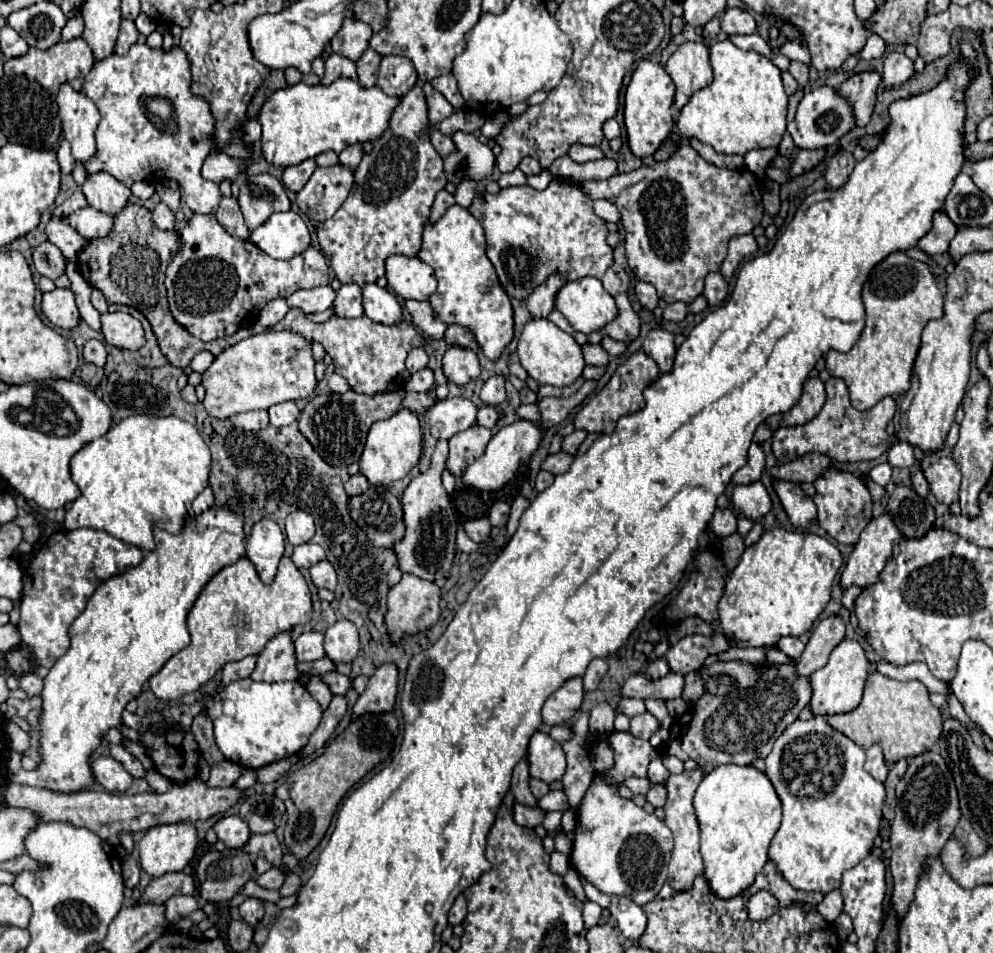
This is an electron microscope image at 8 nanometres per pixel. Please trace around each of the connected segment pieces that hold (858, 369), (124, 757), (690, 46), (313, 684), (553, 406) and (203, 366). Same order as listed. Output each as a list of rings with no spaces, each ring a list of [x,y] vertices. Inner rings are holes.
[[[902,251],[890,253],[870,271],[862,289],[862,301],[866,307],[866,327],[860,339],[848,353],[830,351],[826,355],[826,369],[832,377],[846,381],[850,401],[858,411],[872,409],[880,399],[904,395],[910,389],[922,329],[930,319],[944,315],[942,291],[930,267]]]
[[[112,745],[112,747],[110,747],[110,753],[112,753],[112,757],[114,757],[118,763],[124,765],[124,769],[126,769],[132,777],[136,777],[136,779],[144,777],[146,771],[144,771],[142,763],[140,763],[130,751],[126,751],[122,745]]]
[[[700,41],[680,45],[668,59],[666,71],[676,85],[674,107],[680,111],[698,89],[704,89],[712,83],[708,47]]]
[[[312,675],[310,677],[310,681],[304,685],[306,689],[308,689],[308,693],[320,703],[320,707],[322,709],[326,709],[328,705],[330,705],[330,701],[332,701],[332,693],[330,693],[330,689],[328,689],[328,685],[320,679],[320,677],[316,677],[316,675]]]
[[[584,381],[584,385],[574,395],[570,395],[566,399],[560,399],[560,397],[544,397],[544,399],[540,399],[538,409],[540,409],[542,419],[546,423],[564,421],[566,415],[594,391],[594,387],[596,387],[596,381]]]
[[[200,351],[200,353],[192,359],[190,367],[192,367],[194,371],[198,371],[198,373],[204,373],[204,371],[212,365],[212,361],[214,361],[214,355],[212,355],[212,353],[208,353],[208,351]]]

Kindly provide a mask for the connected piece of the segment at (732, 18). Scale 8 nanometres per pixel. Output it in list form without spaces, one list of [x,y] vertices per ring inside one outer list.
[[[732,7],[724,11],[722,31],[726,35],[750,35],[756,31],[756,21],[748,11]]]

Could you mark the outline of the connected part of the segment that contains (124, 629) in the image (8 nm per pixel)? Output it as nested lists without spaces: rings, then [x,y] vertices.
[[[210,509],[184,527],[184,533],[172,535],[168,531],[154,531],[156,549],[146,553],[138,567],[126,569],[122,575],[114,575],[104,581],[96,593],[88,599],[86,609],[74,619],[68,629],[70,647],[54,663],[54,667],[44,677],[42,711],[38,715],[38,753],[40,763],[32,771],[14,775],[14,781],[44,787],[60,793],[76,793],[94,783],[94,773],[90,767],[90,755],[100,747],[102,737],[110,727],[122,725],[122,711],[128,701],[136,699],[144,683],[162,669],[162,665],[190,643],[190,633],[186,629],[186,617],[198,599],[204,585],[226,565],[236,563],[244,551],[244,531],[242,519],[234,517],[228,509]]]

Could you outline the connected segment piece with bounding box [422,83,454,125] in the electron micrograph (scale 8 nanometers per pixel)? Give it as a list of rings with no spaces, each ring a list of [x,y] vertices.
[[[424,83],[424,95],[426,95],[426,103],[428,103],[428,117],[430,123],[440,123],[446,117],[450,117],[454,113],[454,107],[446,101],[446,97],[442,93],[438,93],[430,83]]]

